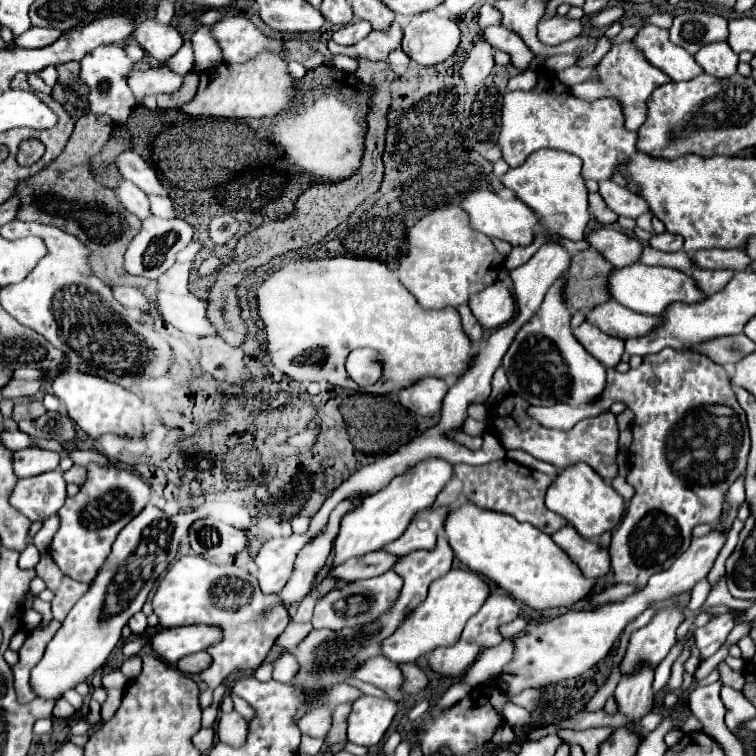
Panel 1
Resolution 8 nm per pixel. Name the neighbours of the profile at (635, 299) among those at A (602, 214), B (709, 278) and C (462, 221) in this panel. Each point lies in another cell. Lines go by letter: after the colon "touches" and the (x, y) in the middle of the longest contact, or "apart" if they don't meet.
A: apart
B: touches (697, 285)
C: apart

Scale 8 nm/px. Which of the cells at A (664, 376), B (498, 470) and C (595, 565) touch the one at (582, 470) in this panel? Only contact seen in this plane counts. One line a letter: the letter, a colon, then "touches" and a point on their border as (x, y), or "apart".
A: touches (621, 517)
B: touches (552, 510)
C: touches (580, 534)

